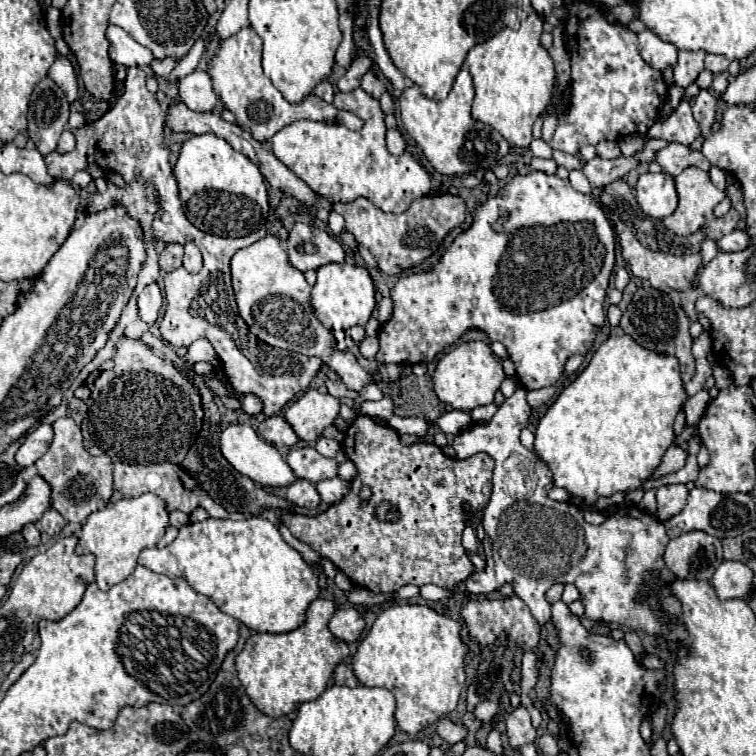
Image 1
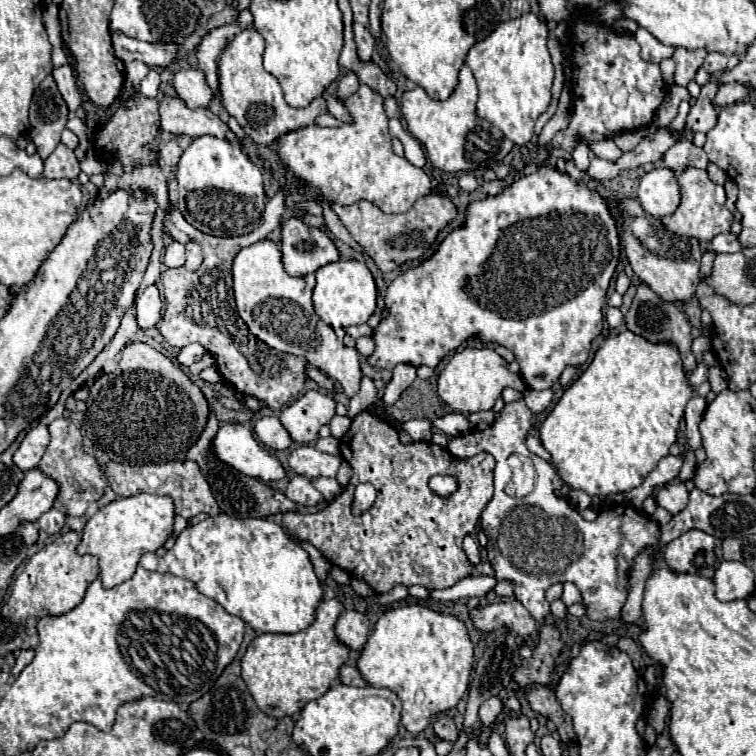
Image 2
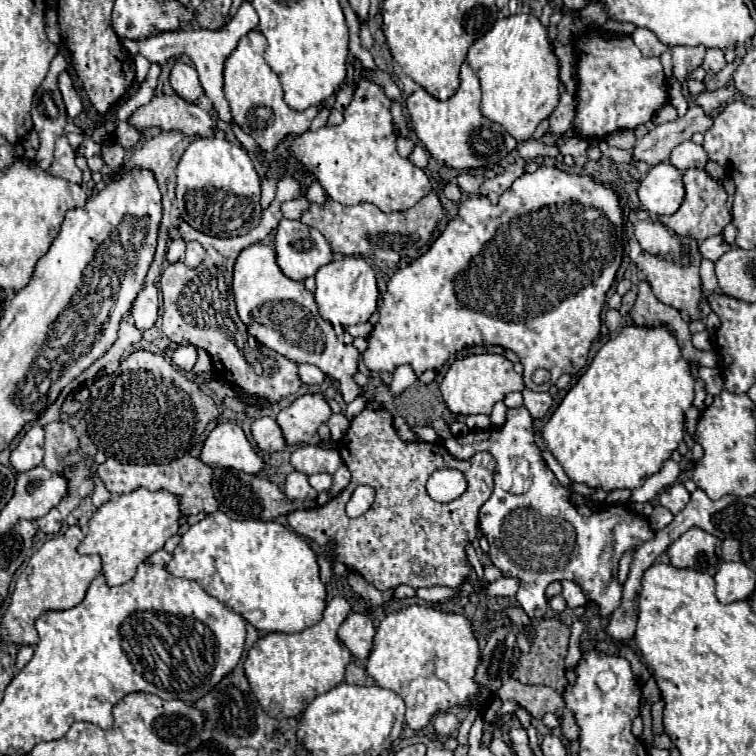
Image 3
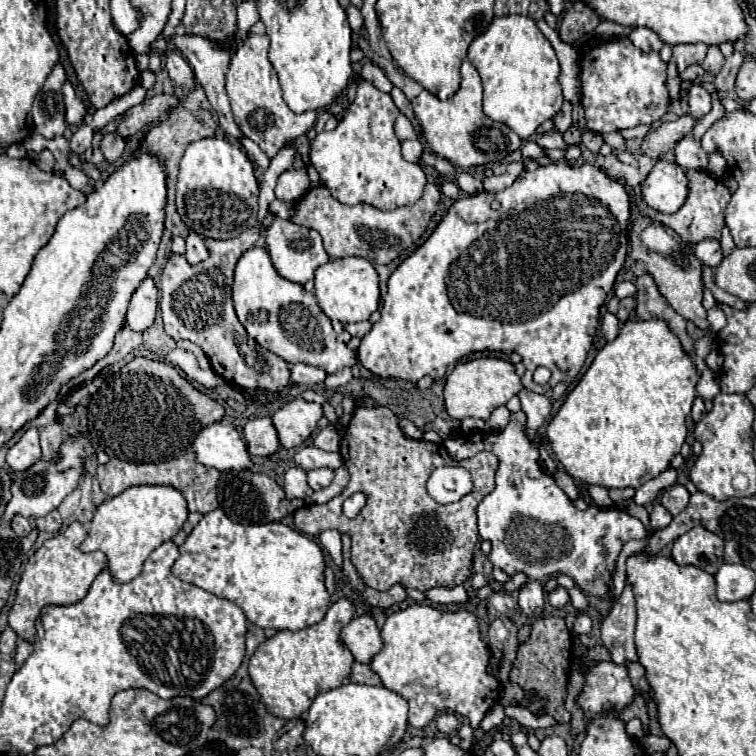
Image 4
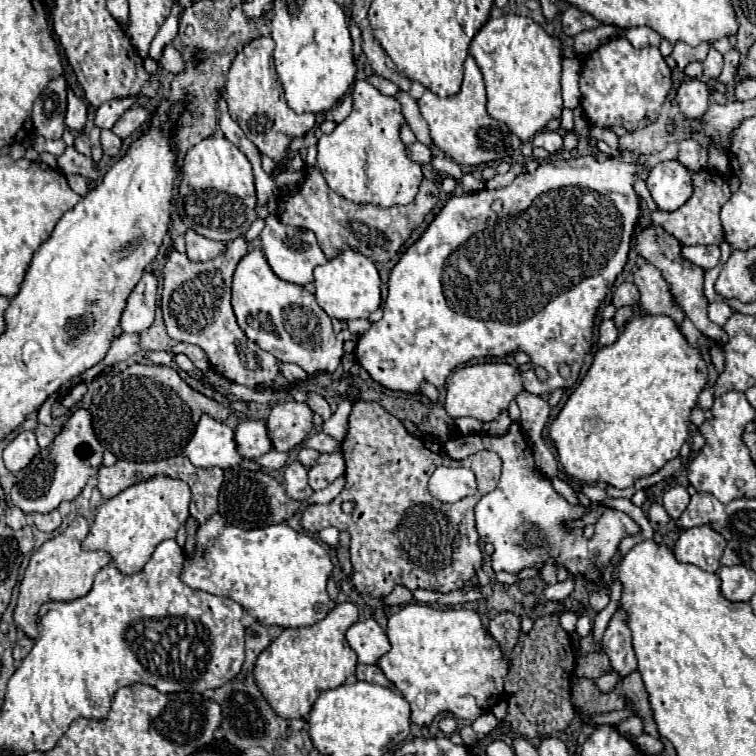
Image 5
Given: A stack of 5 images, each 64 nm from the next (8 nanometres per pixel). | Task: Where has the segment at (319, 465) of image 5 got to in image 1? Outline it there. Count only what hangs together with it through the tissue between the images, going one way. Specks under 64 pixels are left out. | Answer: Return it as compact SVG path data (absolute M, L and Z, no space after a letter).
M330 478L330 480L322 480L322 482L316 482L314 484L318 494L322 496L322 500L326 504L334 504L334 502L340 502L344 498L344 494L348 492L348 482L340 480L340 478Z

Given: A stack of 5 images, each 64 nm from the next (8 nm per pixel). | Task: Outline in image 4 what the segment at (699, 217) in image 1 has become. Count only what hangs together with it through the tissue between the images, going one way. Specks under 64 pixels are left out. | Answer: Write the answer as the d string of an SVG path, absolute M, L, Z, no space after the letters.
M688 170L686 176L690 178L690 194L684 202L684 206L674 212L674 214L656 214L654 220L672 228L686 244L694 246L698 244L700 240L706 240L706 238L714 238L714 240L720 240L720 232L724 228L724 208L730 200L730 192L728 188L714 176L710 176L708 172L702 172L702 170Z

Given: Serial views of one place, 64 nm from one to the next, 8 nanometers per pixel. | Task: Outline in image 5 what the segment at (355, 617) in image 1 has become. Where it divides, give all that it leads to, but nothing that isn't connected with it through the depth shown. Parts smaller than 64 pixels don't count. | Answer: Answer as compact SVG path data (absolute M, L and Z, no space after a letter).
M374 618L356 622L346 632L346 640L358 654L358 662L362 664L376 664L378 658L382 658L382 654L390 650L390 640Z

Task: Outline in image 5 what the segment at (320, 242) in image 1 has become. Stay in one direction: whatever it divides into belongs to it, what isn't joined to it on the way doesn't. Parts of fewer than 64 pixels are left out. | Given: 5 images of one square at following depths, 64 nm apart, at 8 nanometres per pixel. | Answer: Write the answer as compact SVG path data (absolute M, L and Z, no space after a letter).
M268 214L264 218L264 230L260 234L260 244L262 244L262 252L272 268L272 272L280 278L280 280L286 280L286 282L292 282L292 284L308 284L312 282L312 270L320 264L326 264L326 256L324 252L320 250L318 242L316 242L316 236L304 228L294 228L294 226L286 226L278 220L276 214Z

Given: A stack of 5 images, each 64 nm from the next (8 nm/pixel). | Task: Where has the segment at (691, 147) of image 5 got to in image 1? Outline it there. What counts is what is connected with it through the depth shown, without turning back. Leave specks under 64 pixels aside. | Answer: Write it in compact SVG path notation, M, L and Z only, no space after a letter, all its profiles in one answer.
M668 144L662 148L654 158L664 172L676 176L688 166L698 166L700 170L708 170L710 162L706 162L706 156L698 150L690 150L686 144Z

